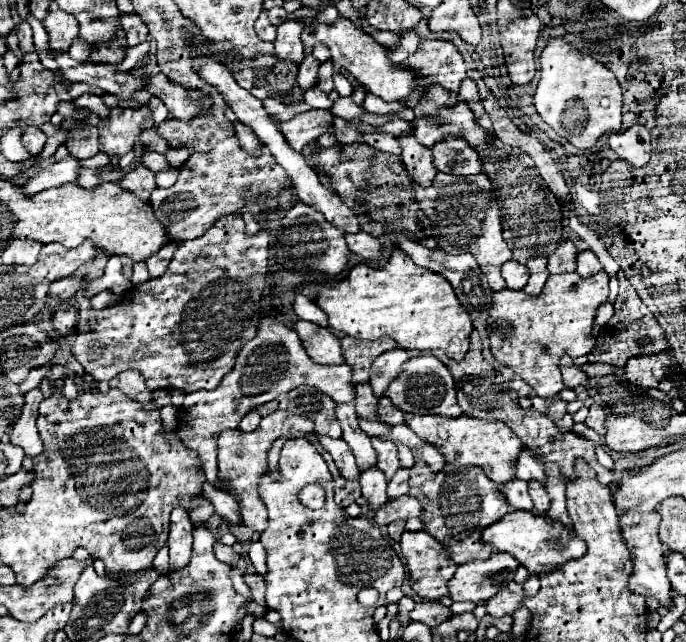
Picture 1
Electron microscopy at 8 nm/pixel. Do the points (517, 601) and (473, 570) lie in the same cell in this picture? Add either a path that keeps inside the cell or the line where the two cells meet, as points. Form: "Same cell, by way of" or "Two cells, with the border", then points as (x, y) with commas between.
Two cells, with the border (484, 603), (488, 601), (488, 599), (491, 599), (494, 595), (496, 595), (496, 593), (499, 593), (500, 589), (507, 587), (510, 581), (514, 580)

